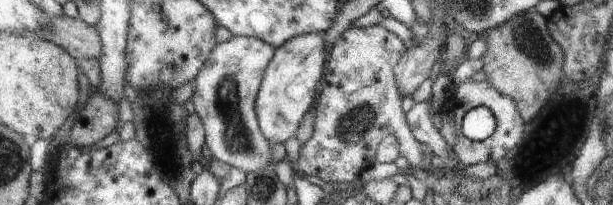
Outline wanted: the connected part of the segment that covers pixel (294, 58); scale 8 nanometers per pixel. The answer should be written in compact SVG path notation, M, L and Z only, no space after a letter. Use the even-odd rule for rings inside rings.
M309 33L290 38L278 46L274 58L265 70L257 96L258 125L273 144L284 144L297 133L303 117L311 110L317 94L317 84L323 76L325 64L325 33Z

